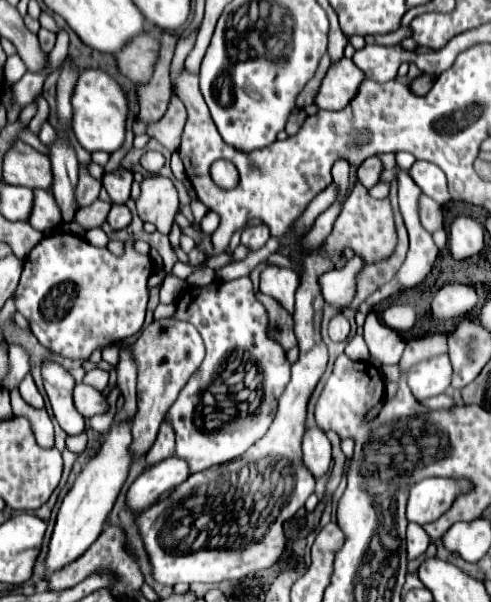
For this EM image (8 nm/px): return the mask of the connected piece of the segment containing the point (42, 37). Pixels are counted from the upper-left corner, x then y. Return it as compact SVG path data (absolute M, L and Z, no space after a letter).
M41 29L37 37L39 37L39 47L41 47L41 51L49 53L49 51L53 49L53 45L55 45L55 35L53 35L51 31L47 31L47 29Z

